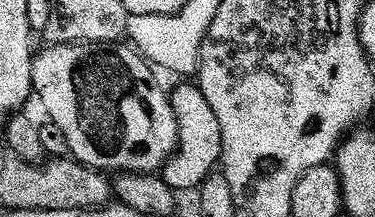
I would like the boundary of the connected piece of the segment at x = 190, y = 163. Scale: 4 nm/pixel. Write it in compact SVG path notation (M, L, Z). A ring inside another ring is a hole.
M181 80L174 90L168 91L169 103L177 121L177 148L169 155L159 173L174 192L192 191L201 185L221 160L221 133L219 120L211 112L211 104L203 97L203 92L189 80Z

